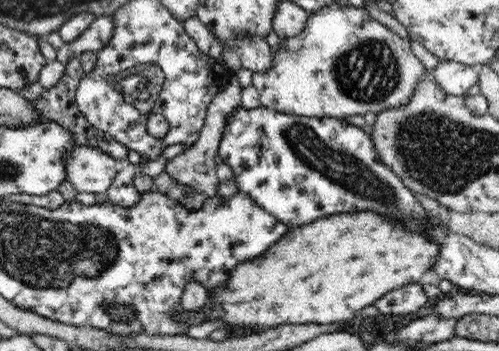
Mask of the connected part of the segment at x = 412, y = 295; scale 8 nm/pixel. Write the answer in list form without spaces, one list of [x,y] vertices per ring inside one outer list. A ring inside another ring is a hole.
[[[408,284],[387,292],[374,306],[381,315],[404,316],[423,308],[429,298],[423,293],[422,285]]]

